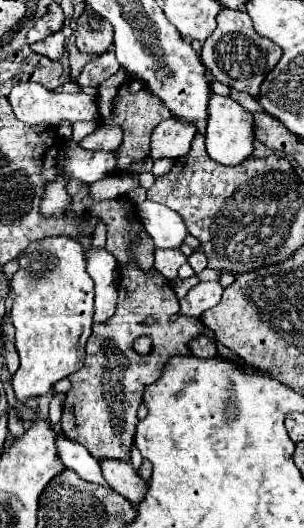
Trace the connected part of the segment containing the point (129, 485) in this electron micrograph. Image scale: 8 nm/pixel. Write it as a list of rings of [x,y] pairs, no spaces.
[[[111,458],[111,460],[103,460],[99,464],[101,464],[103,478],[111,484],[111,488],[117,494],[125,496],[133,504],[139,504],[143,500],[147,482],[137,476],[137,472],[131,468],[129,462],[119,462],[119,460]]]

